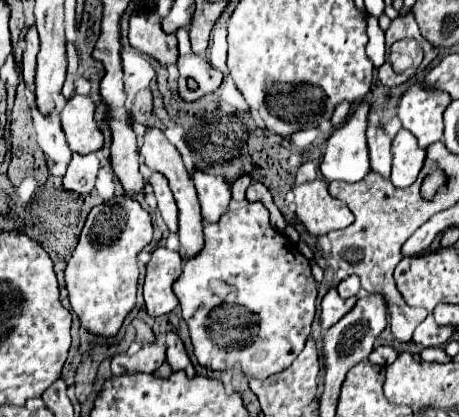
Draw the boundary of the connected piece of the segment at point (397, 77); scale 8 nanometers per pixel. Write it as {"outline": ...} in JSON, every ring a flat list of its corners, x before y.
{"outline":[[386,61,380,69,378,69,378,79,382,85,386,87,394,87,394,85,400,85,400,83,406,83,408,81,408,75,400,75,400,73,394,73,390,63]]}

